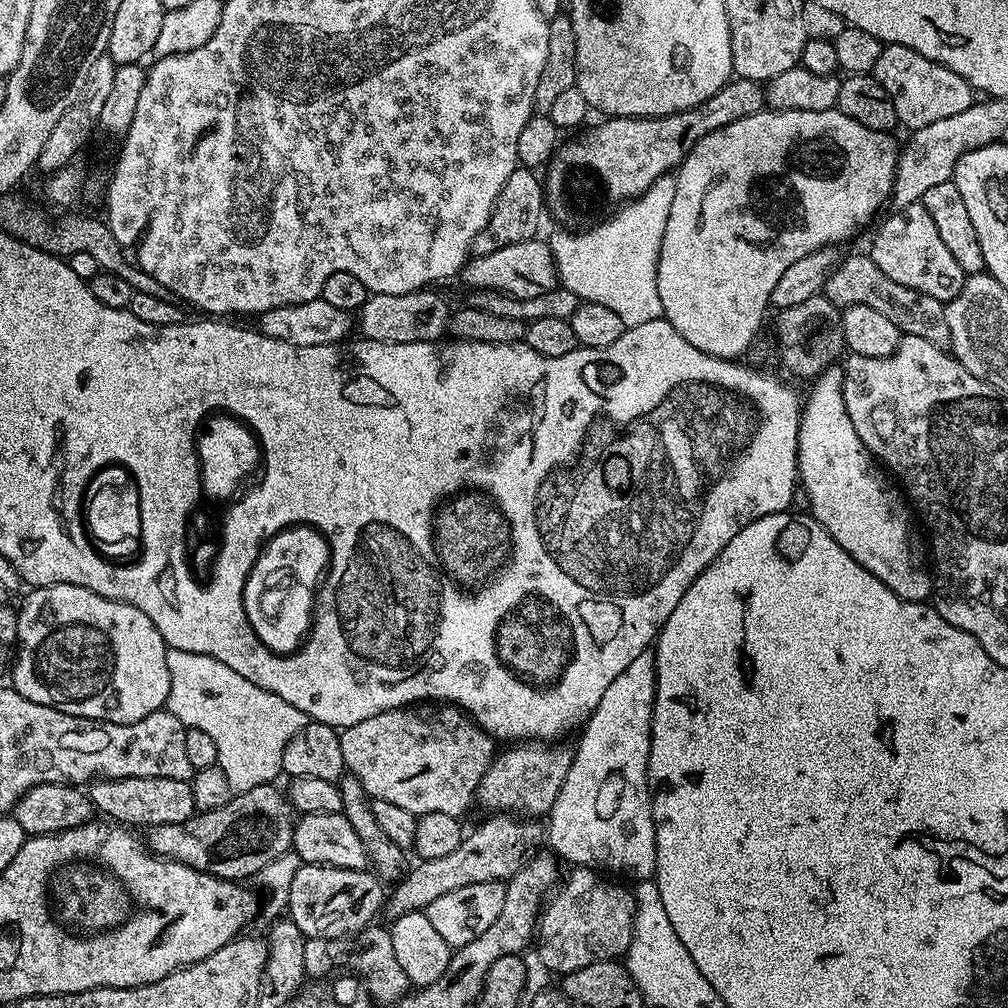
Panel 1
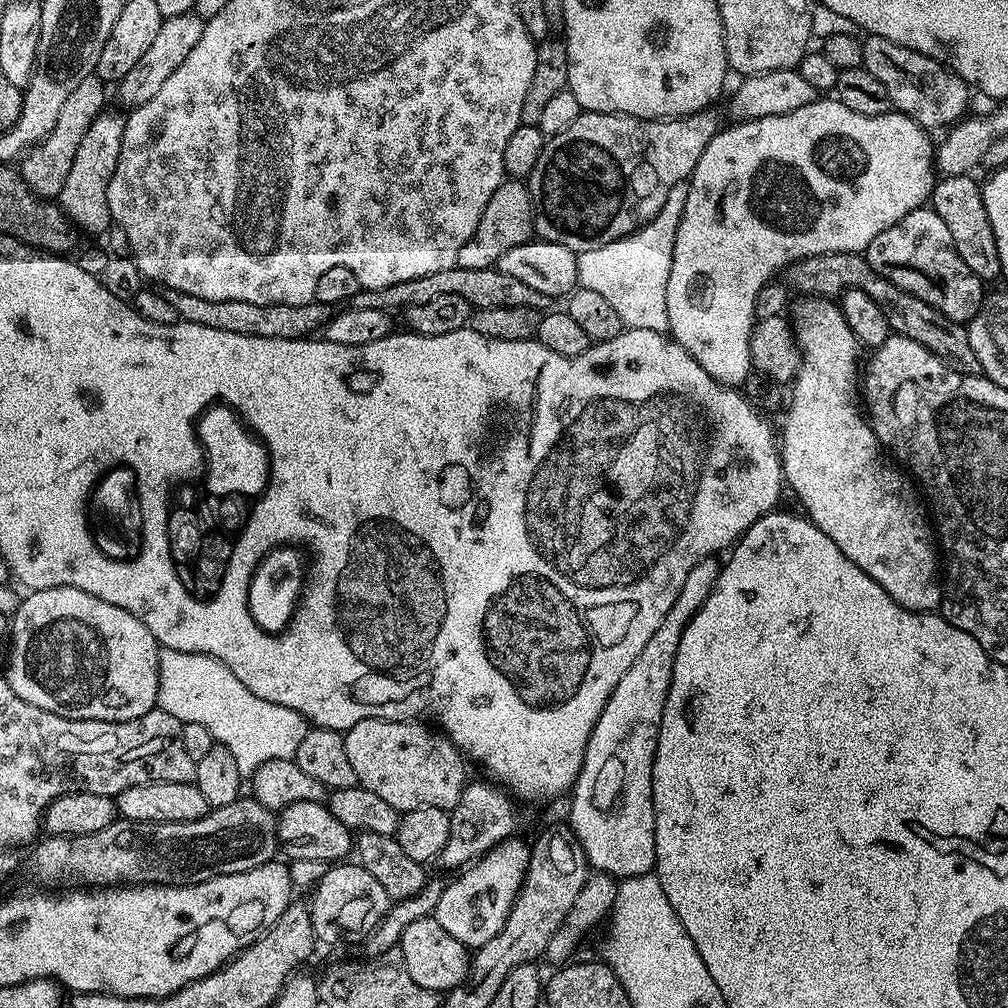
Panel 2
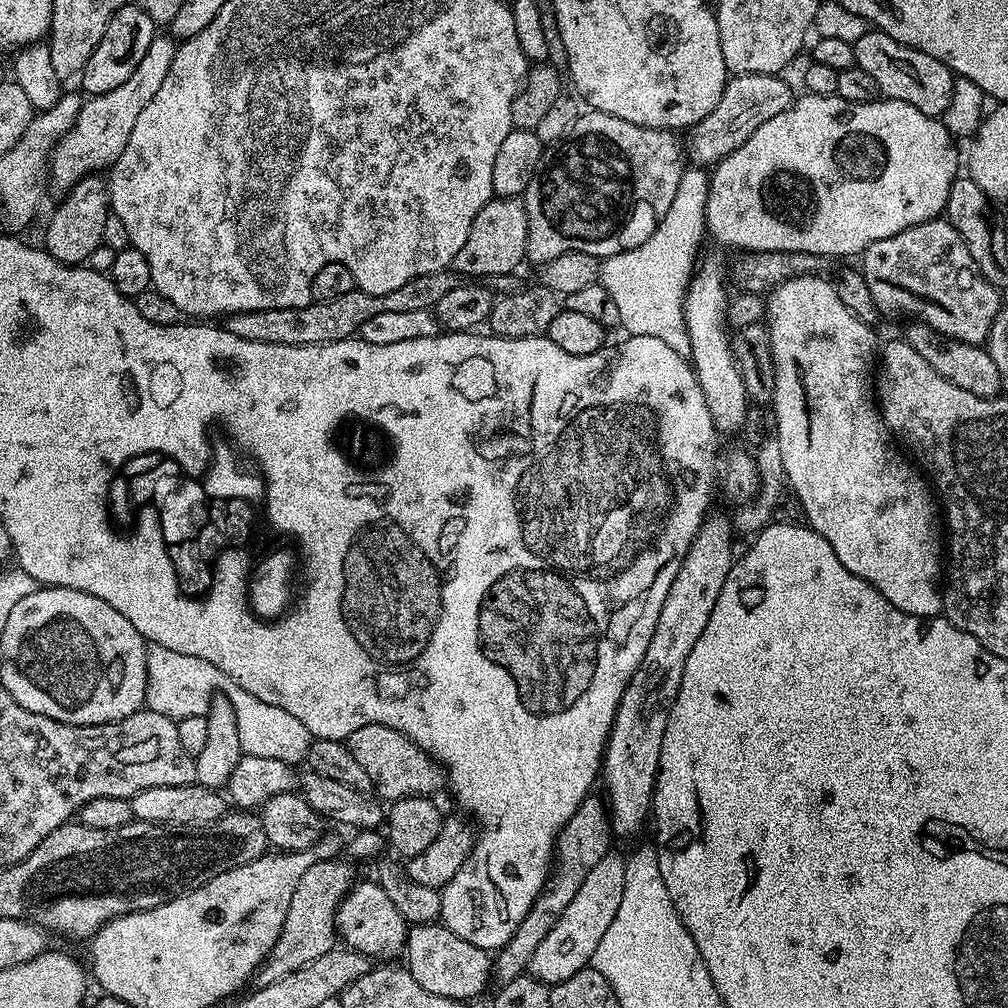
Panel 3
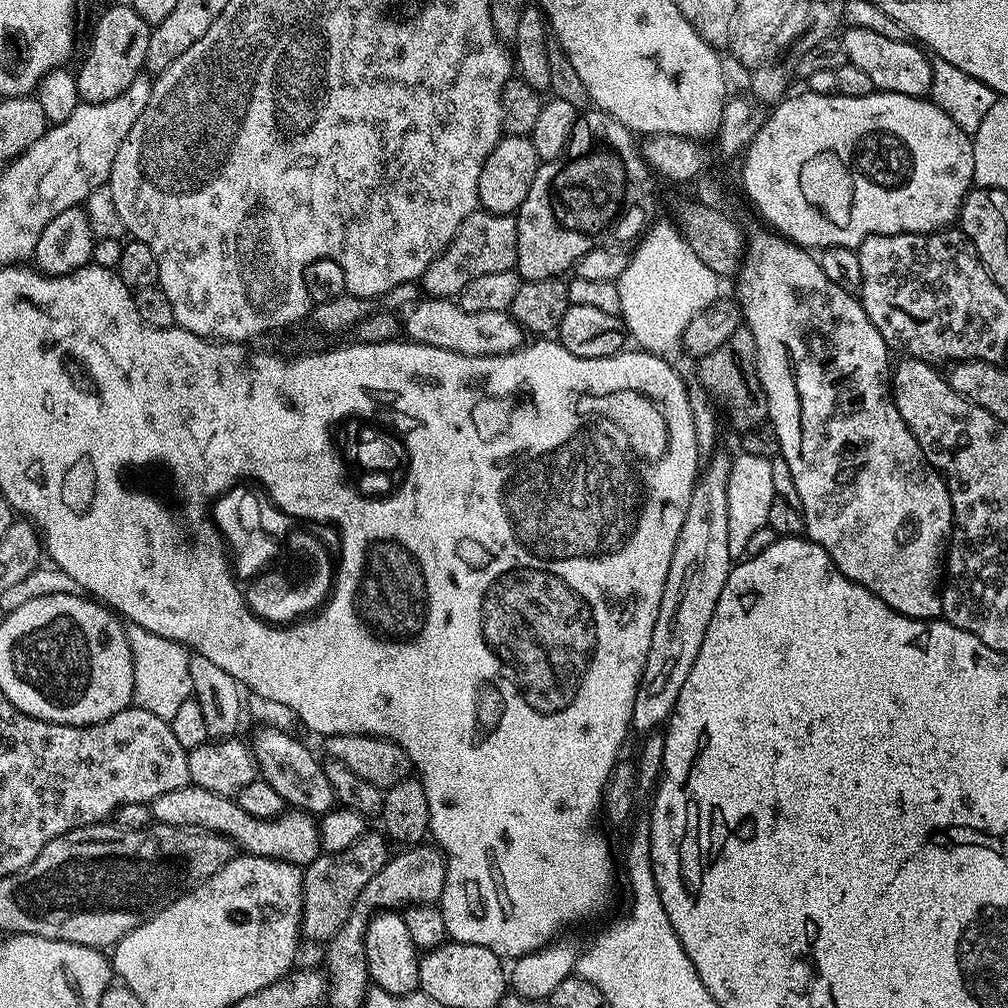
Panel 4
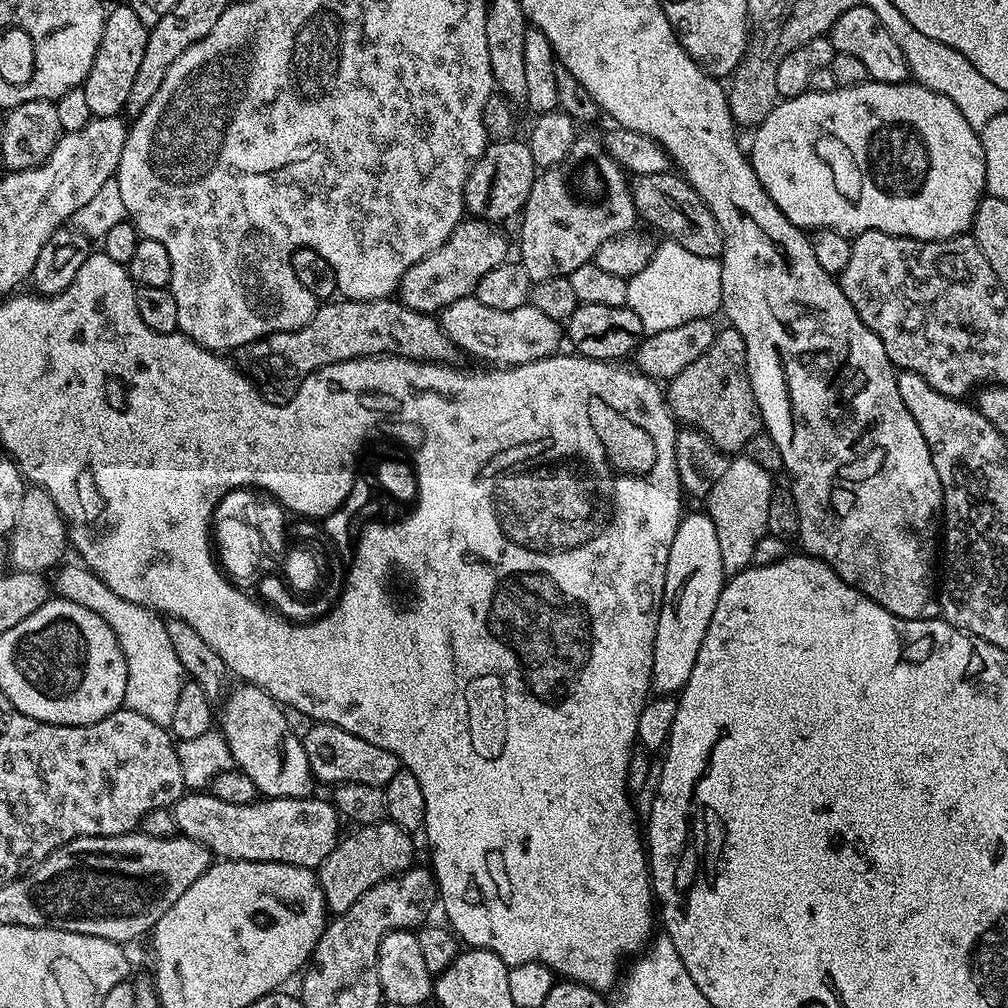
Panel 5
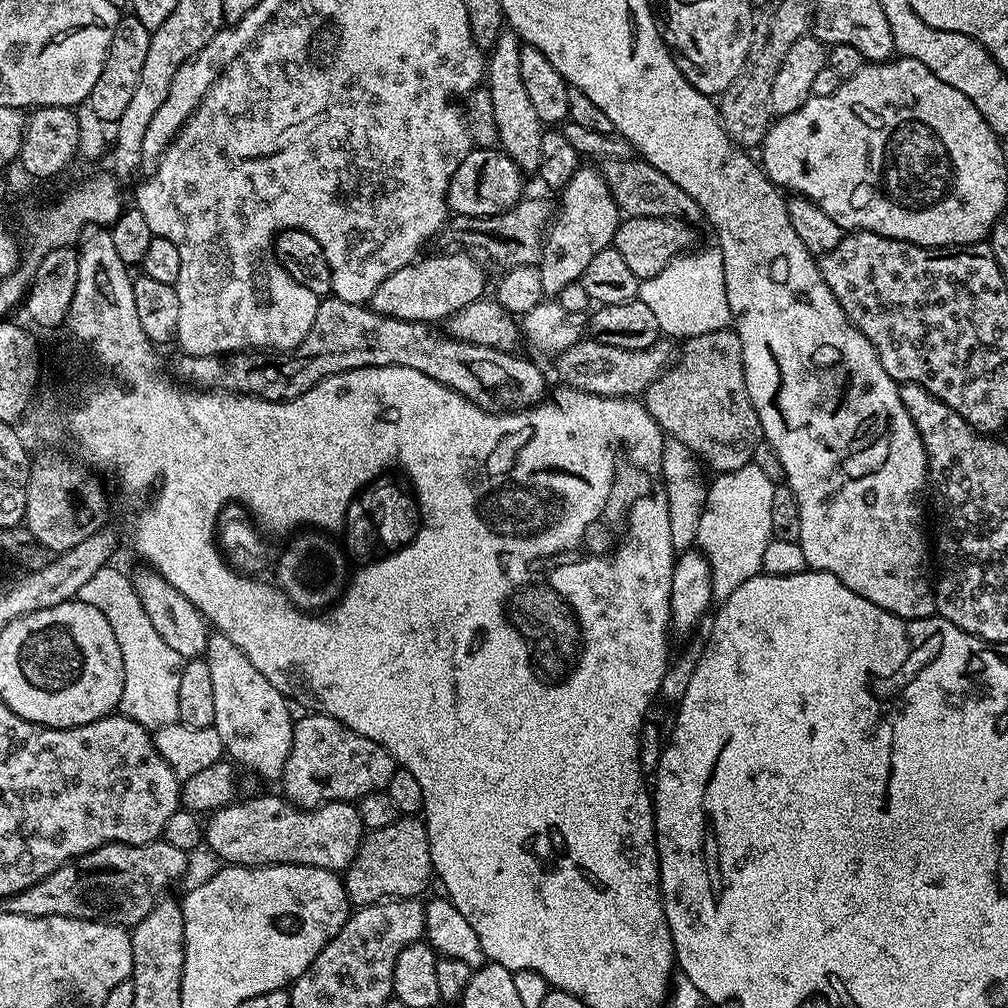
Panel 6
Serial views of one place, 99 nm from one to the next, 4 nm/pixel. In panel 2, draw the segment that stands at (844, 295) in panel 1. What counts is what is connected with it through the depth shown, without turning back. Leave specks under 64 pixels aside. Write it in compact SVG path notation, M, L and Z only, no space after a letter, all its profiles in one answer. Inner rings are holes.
M827 252L807 256L804 260L789 264L782 273L782 280L789 289L797 288L800 294L808 298L839 298L851 288L862 290L862 294L870 294L870 298L874 298L874 302L882 306L888 319L888 327L895 335L914 338L918 346L926 346L926 350L930 350L951 368L964 372L967 376L974 376L980 372L980 363L970 347L968 330L963 323L948 320L946 314L922 302L922 298L882 278L882 274L874 271L859 252Z

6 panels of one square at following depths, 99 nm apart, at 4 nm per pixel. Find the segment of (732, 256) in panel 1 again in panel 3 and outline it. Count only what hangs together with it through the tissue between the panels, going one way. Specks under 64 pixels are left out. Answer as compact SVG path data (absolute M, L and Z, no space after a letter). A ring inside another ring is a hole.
M804 94L793 99L791 106L782 110L782 114L770 118L770 122L762 122L738 150L734 150L715 165L710 172L708 197L706 198L706 214L704 223L709 237L713 236L718 243L746 252L805 252L831 258L831 256L859 257L865 248L882 238L890 238L910 226L918 226L927 220L935 220L947 209L950 198L950 186L958 179L956 167L961 167L962 160L956 157L954 137L949 134L943 119L922 114L918 106L910 106L910 102L881 98L874 102L855 104L846 102L840 96L814 96ZM701 263L688 283L688 293L684 295L684 321L692 347L690 363L696 369L696 381L702 386L710 418L720 434L736 432L743 424L745 426L750 407L748 391L732 353L730 328L726 323L730 292L724 289L724 280L726 284L725 273L723 276L714 265Z

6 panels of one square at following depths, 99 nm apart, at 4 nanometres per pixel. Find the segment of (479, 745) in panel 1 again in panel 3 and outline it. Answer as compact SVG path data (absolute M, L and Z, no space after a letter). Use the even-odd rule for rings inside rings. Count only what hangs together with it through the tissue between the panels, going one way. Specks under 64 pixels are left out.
M362 726L348 736L346 743L350 754L354 754L355 760L361 764L362 770L370 774L372 792L381 801L391 802L407 796L432 796L440 787L445 787L446 777L440 765L413 740L406 738L406 734L390 726Z

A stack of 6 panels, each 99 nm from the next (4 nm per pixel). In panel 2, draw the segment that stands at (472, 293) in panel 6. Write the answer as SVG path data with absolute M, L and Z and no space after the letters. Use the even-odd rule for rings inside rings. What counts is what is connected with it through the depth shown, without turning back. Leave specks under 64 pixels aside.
M505 178L490 194L490 202L486 202L486 210L482 210L482 218L478 222L478 230L470 234L466 246L458 250L457 268L466 270L482 270L499 265L502 254L514 250L514 246L522 246L533 239L532 195L527 183L520 178Z

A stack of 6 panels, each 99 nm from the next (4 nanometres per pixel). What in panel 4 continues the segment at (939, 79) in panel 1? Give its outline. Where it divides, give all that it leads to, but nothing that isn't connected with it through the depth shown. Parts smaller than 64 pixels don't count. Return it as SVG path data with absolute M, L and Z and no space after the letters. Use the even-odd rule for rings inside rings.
M845 27L843 32L844 36L841 35L839 41L844 47L845 61L863 70L870 78L873 89L921 98L931 93L932 63L923 47L904 38L886 38L886 34L874 34L874 30Z

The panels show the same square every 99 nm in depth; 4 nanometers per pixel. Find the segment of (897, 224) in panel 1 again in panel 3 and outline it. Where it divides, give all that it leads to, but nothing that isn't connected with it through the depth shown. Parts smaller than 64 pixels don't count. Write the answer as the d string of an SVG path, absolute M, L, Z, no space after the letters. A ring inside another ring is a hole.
M946 218L927 220L918 226L910 226L890 238L875 240L862 253L862 271L866 278L866 286L870 286L870 294L874 298L877 309L884 312L905 312L921 324L928 324L934 330L954 338L958 342L983 345L990 334L990 326L1000 312L1001 293L978 270L974 258L970 258L970 250L966 250L966 242L962 242L962 234L954 230L954 226Z

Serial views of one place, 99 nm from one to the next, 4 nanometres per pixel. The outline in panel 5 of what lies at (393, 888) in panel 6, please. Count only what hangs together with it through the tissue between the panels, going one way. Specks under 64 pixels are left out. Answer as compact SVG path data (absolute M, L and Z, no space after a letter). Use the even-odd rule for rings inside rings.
M389 819L381 824L357 827L349 836L347 833L318 869L318 883L328 903L329 913L339 914L350 910L350 906L354 906L354 902L358 902L366 890L413 867L416 848L412 840L409 833Z

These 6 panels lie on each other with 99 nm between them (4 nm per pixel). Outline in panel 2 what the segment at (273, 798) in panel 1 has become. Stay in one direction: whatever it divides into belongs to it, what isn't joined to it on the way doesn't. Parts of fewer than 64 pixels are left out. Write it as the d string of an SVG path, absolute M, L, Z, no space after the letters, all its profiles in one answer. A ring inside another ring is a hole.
M251 798L221 803L194 822L134 822L117 818L104 830L89 836L48 836L41 839L31 849L32 876L40 883L37 885L48 890L92 890L97 886L134 884L201 884L215 876L242 874L273 860L278 852L276 818L277 813Z

